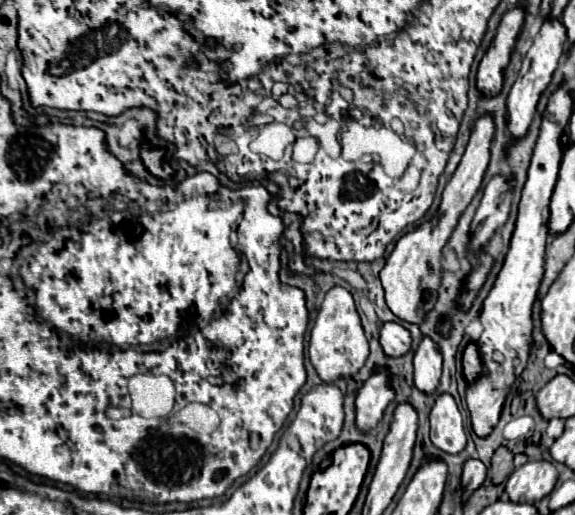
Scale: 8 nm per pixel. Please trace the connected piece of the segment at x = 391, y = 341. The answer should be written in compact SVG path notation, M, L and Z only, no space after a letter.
M386 322L380 330L380 344L388 356L404 356L410 350L410 332L398 322Z

